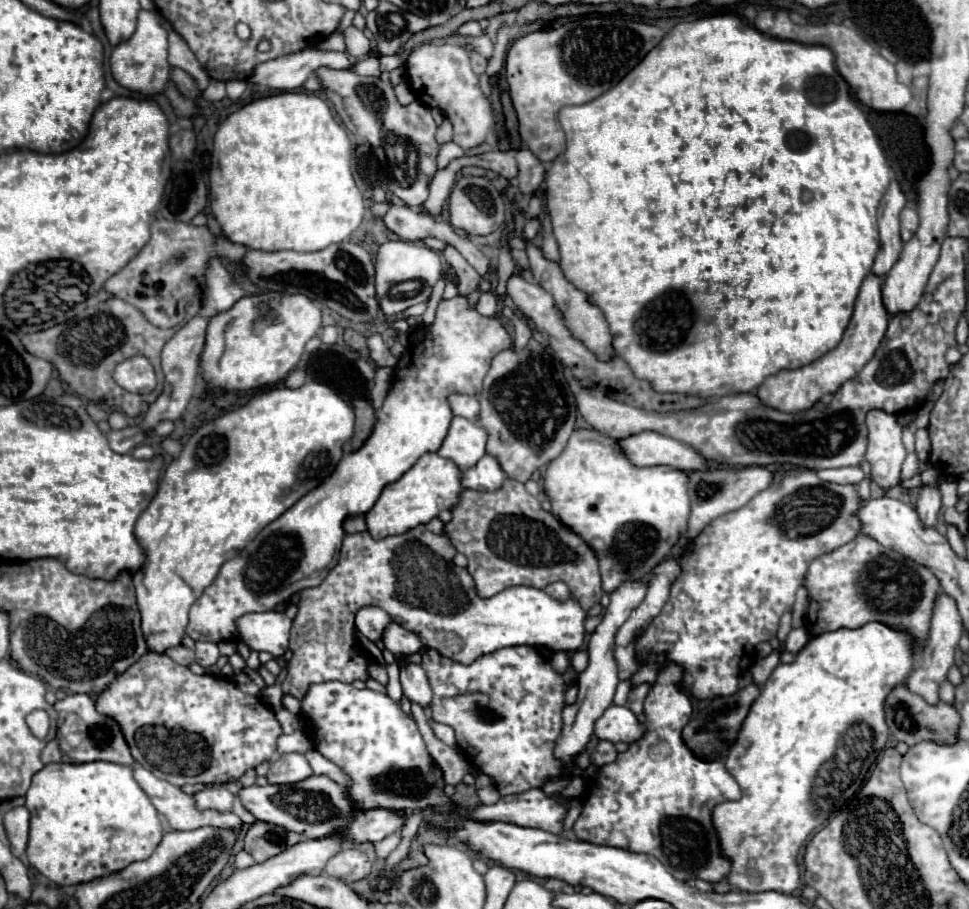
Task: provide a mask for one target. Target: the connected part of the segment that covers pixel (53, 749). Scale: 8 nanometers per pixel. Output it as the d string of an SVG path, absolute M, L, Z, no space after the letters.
M48 740L46 748L42 750L42 762L48 764L48 762L60 762L60 748L58 748L58 740Z

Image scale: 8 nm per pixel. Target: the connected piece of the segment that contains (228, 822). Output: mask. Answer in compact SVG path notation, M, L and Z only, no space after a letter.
M134 766L134 780L138 780L140 788L146 792L146 796L150 798L150 802L154 804L154 808L158 812L162 812L170 824L170 828L174 830L196 830L200 826L216 826L216 828L232 828L232 830L238 830L242 826L242 820L234 814L234 812L214 812L214 810L206 810L206 812L200 812L194 804L194 796L188 796L184 794L178 786L166 782L166 780L158 780L150 770L142 768L142 766Z

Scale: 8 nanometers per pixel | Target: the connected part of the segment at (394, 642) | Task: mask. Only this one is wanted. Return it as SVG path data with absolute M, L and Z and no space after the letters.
M390 622L386 626L386 632L382 634L382 642L392 654L416 654L422 648L420 638L396 622Z

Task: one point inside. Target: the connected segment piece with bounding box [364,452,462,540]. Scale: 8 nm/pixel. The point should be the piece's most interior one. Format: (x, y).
(433, 484)

